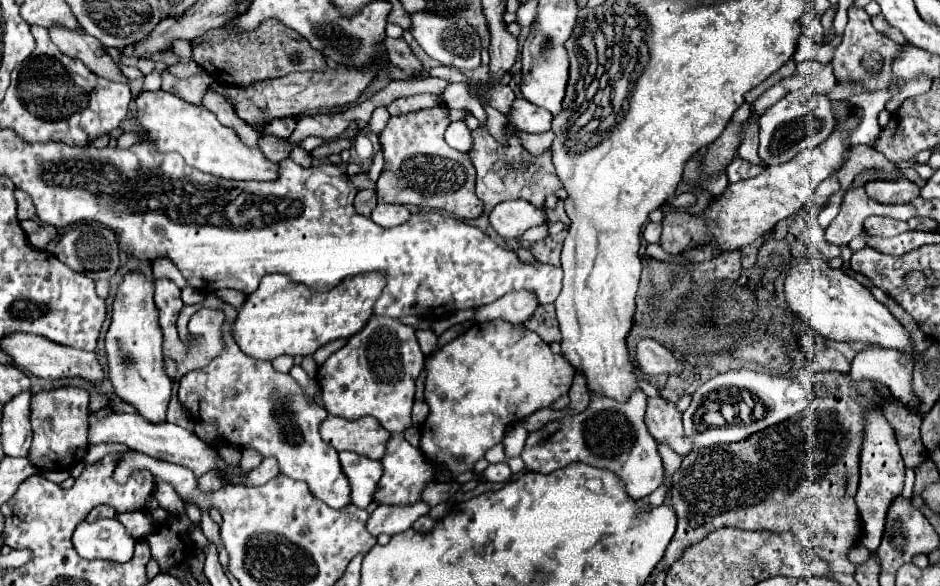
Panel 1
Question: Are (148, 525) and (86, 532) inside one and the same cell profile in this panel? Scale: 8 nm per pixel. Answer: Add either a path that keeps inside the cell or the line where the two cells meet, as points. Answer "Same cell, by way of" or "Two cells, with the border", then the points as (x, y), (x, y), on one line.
Two cells, with the border (116, 518), (117, 520), (119, 520), (119, 522), (121, 522), (121, 524), (123, 524), (123, 526), (125, 526), (126, 531), (136, 541)

